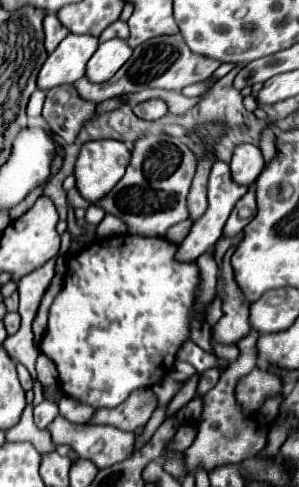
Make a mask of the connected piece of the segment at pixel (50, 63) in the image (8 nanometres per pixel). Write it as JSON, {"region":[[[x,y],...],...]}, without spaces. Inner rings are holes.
{"region":[[[69,34],[45,60],[37,78],[37,86],[41,90],[51,90],[61,84],[77,82],[85,76],[87,62],[97,50],[97,46],[99,40],[95,36]]]}

